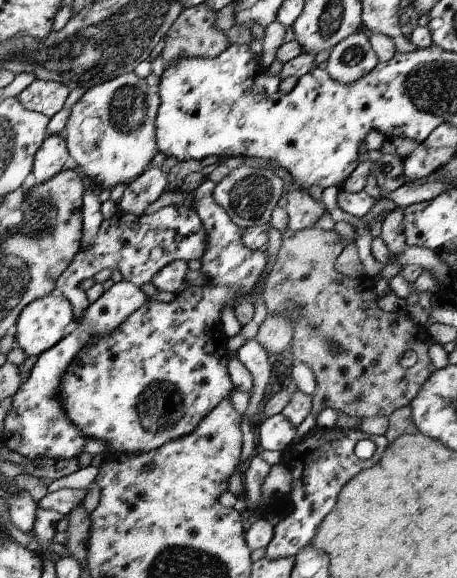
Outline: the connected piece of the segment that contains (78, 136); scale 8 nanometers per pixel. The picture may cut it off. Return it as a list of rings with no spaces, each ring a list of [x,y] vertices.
[[[132,72],[88,89],[71,108],[68,122],[65,124],[67,149],[77,166],[91,180],[90,184],[94,189],[99,192],[105,188],[112,190],[118,185],[128,186],[152,167],[152,158],[160,152],[156,135],[160,106],[161,95],[158,90],[151,88],[145,79]]]

